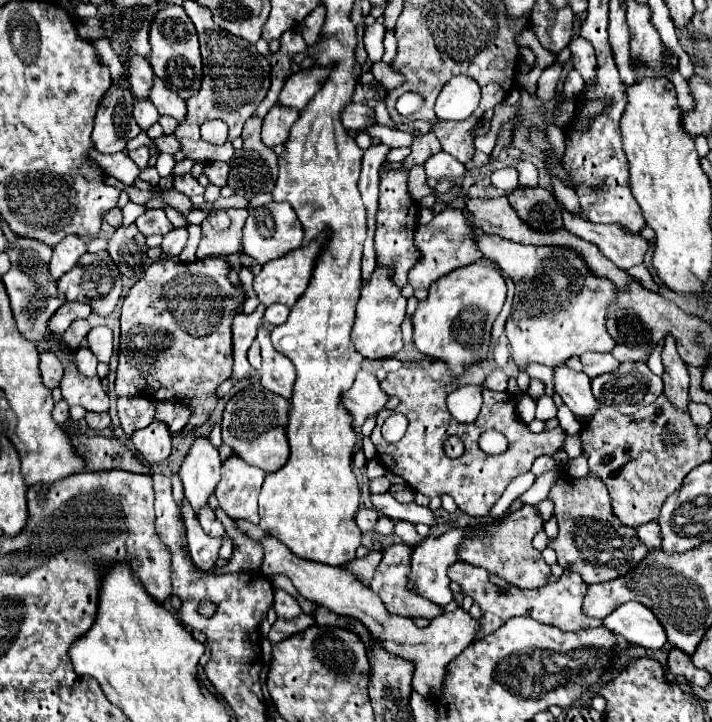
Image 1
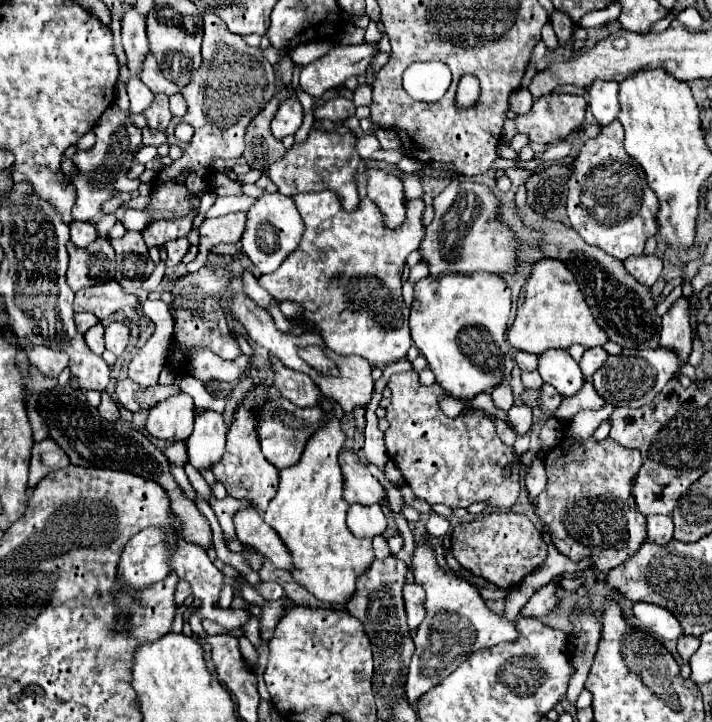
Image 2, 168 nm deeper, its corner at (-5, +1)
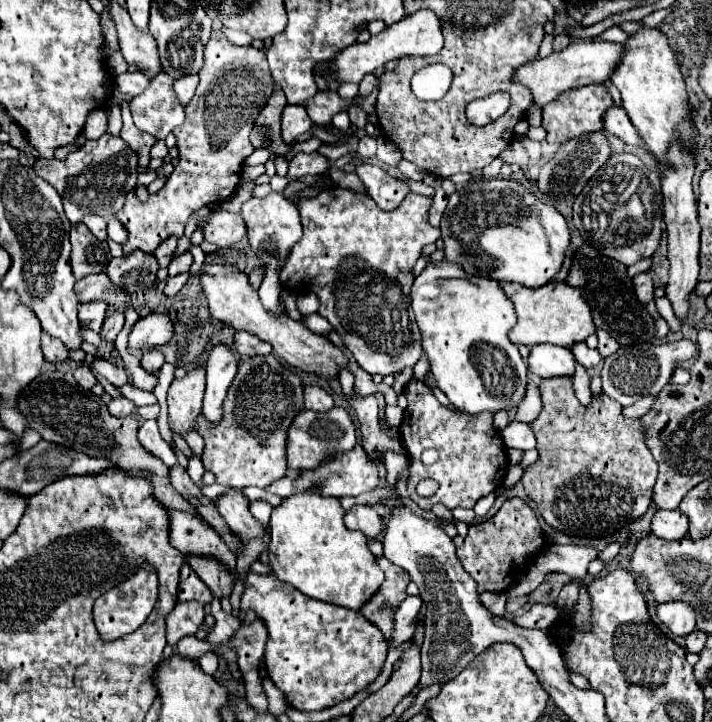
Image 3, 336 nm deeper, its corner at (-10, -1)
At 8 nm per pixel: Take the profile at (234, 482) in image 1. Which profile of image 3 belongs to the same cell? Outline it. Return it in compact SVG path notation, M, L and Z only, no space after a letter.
M272 354L244 358L228 390L222 422L218 426L210 426L208 422L204 422L202 414L198 416L196 430L206 440L202 454L204 468L214 472L218 484L232 488L266 488L278 478L284 478L286 430L302 408L302 380L298 378L298 374L282 366L280 360Z

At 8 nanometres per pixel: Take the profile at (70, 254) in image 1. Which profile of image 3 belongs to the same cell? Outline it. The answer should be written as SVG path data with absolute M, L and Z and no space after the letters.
M86 214L86 218L82 218L82 222L86 224L86 228L90 228L90 232L100 238L100 240L108 240L108 232L106 232L106 222L102 216L96 214Z

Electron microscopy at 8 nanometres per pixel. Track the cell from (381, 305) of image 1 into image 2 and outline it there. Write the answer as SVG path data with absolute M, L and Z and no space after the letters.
M333 190L297 194L293 200L305 222L303 238L297 250L293 250L275 272L259 278L259 284L271 296L275 296L277 302L293 300L301 304L305 308L303 318L315 324L315 330L323 336L325 344L333 352L341 356L357 354L377 368L385 368L397 360L403 360L413 342L409 334L409 312L401 296L401 274L405 258L417 250L425 238L425 228L421 224L421 214L425 210L423 200L405 200L407 218L401 228L397 226L395 230L385 226L381 210L369 198L363 198L355 212L343 210L341 200Z

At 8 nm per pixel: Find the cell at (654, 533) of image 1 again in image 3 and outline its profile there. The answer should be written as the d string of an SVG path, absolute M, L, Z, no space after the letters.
M658 510L652 518L652 534L662 540L680 540L688 534L688 518L680 510Z

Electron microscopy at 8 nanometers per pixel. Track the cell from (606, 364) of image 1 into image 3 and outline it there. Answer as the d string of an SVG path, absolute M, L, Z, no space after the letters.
M580 342L580 344L574 344L570 350L572 350L574 358L578 360L578 364L582 364L586 370L590 370L590 368L596 368L596 366L602 362L602 356L600 356L600 352L598 352L598 350L590 350L590 348L586 348L586 346L584 346L584 342Z

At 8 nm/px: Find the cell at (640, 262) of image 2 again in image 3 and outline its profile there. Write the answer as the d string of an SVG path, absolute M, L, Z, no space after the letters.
M640 272L638 276L634 276L634 288L636 288L636 296L642 304L648 304L654 298L654 282L652 282L650 274Z

